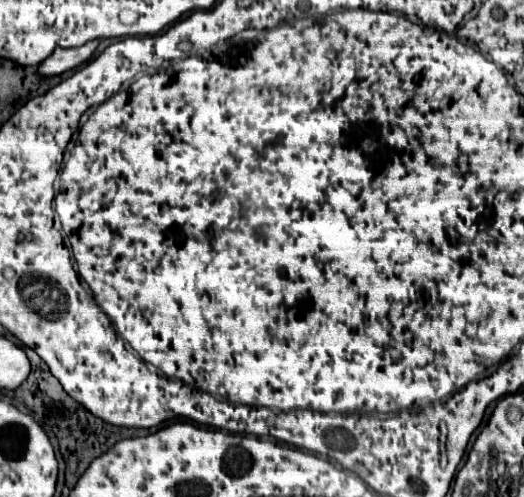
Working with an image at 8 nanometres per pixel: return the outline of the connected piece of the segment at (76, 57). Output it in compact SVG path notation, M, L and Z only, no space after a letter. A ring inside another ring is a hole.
M90 41L90 43L86 43L82 47L76 47L76 49L56 49L38 67L38 75L40 77L56 77L56 75L62 75L62 73L78 67L86 59L90 59L90 55L94 53L96 47L98 47L98 41Z

